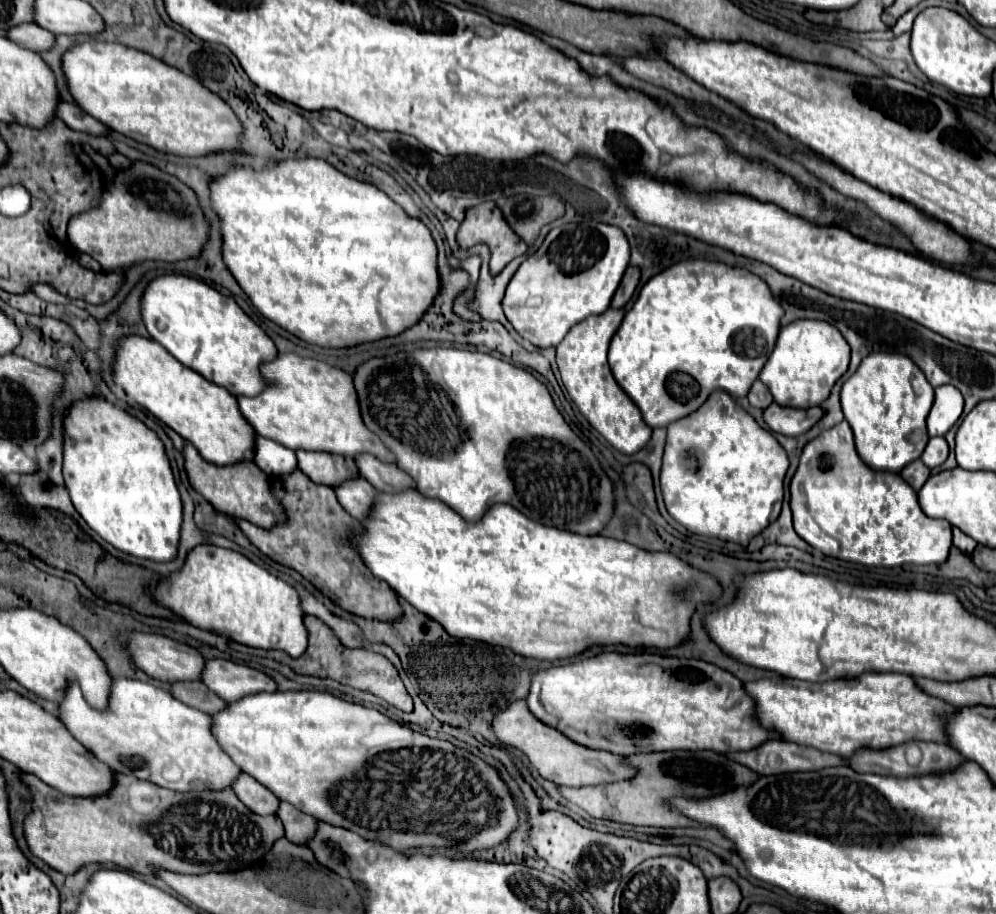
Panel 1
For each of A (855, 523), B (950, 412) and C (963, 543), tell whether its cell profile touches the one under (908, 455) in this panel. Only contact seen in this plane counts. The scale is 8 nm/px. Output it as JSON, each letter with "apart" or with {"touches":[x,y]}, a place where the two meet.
{"A":{"touches":[859,455]},"B":{"touches":[928,414]},"C":"apart"}

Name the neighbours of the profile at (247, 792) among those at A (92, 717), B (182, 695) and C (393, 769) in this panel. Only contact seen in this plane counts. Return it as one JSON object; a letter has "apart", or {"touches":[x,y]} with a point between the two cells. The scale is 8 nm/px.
{"A":{"touches":[235,779]},"B":"apart","C":{"touches":[261,784]}}

